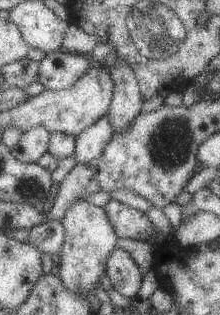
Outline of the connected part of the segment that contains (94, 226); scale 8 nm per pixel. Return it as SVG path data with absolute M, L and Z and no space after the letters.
M87 201L75 202L65 211L60 221L64 229L64 241L57 259L60 262L58 277L68 291L86 298L87 295L95 294L101 285L100 278L107 275L107 260L115 249L118 237L107 219L104 207Z

